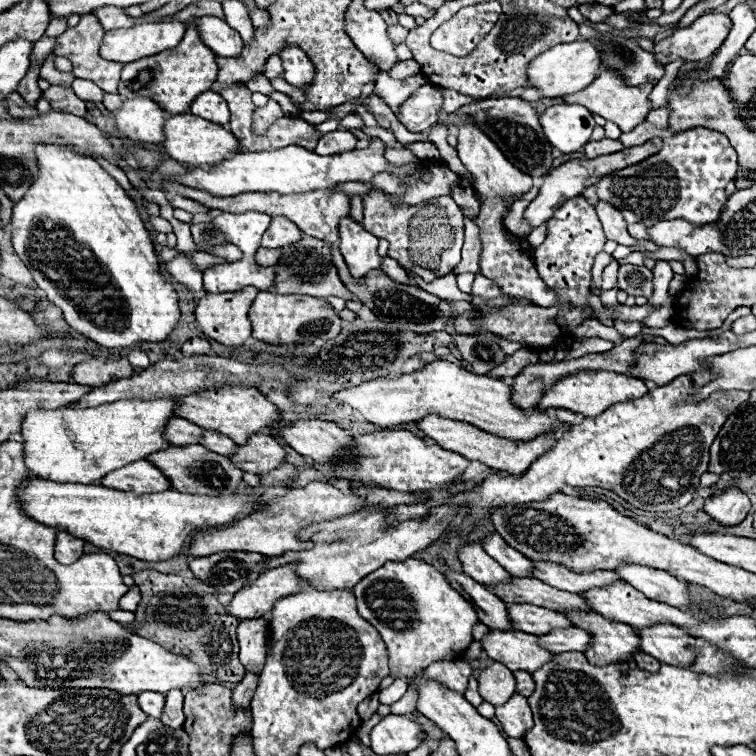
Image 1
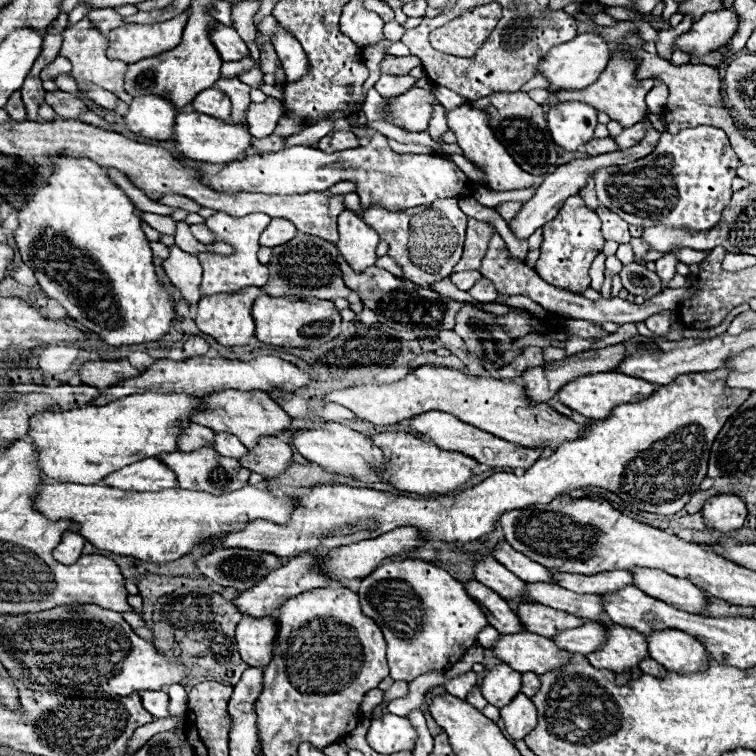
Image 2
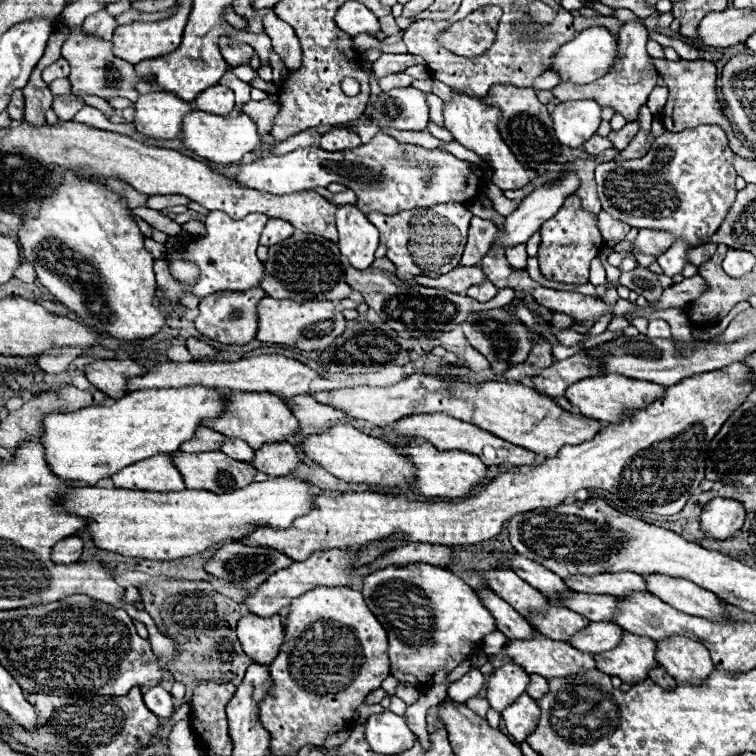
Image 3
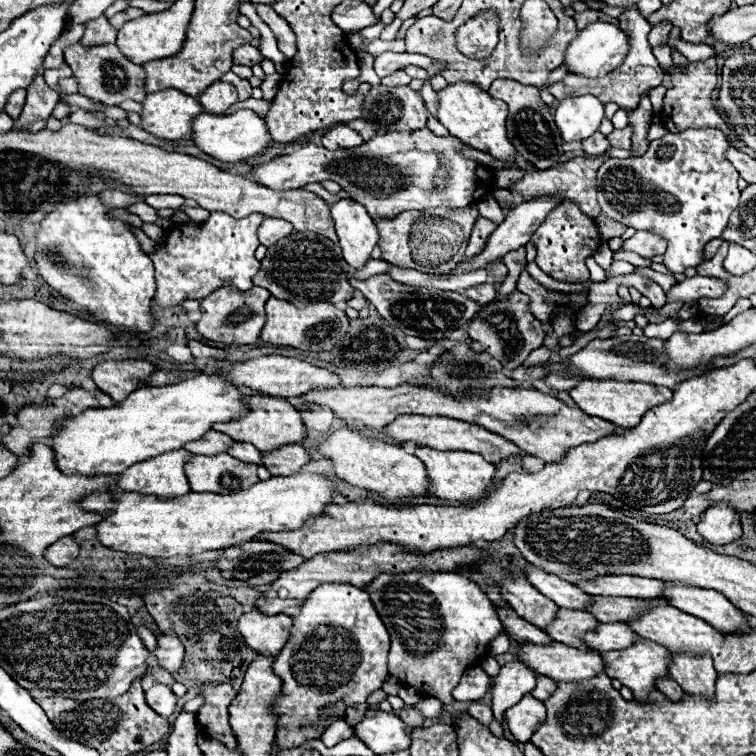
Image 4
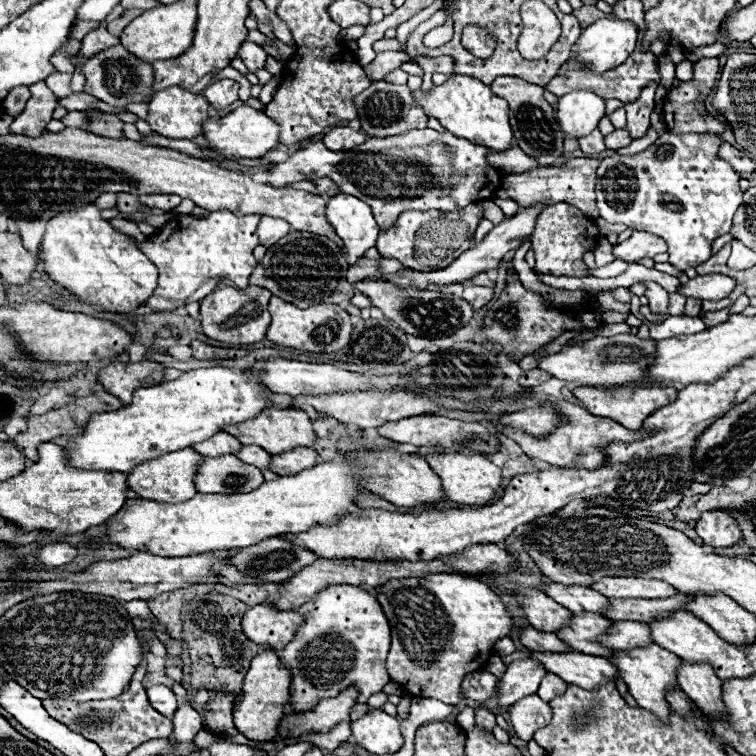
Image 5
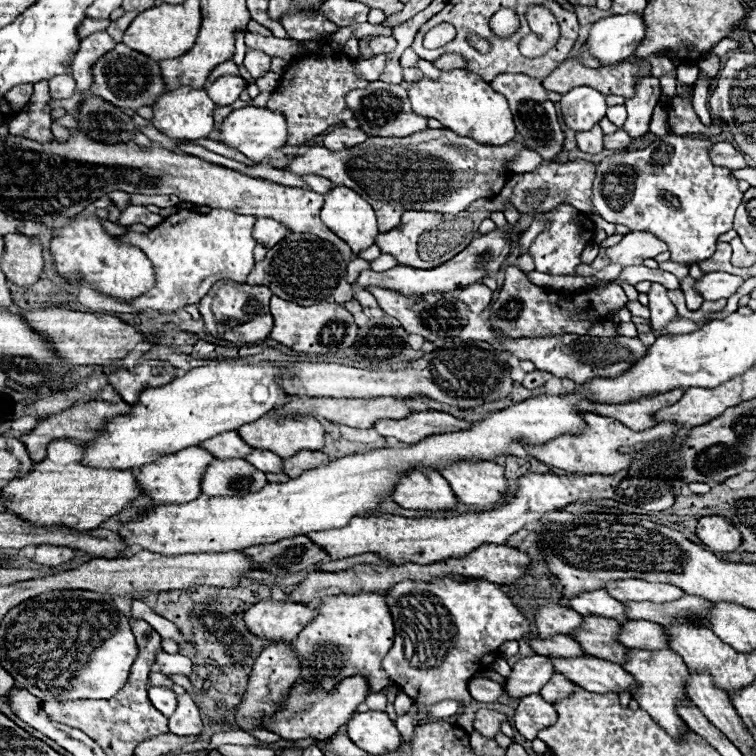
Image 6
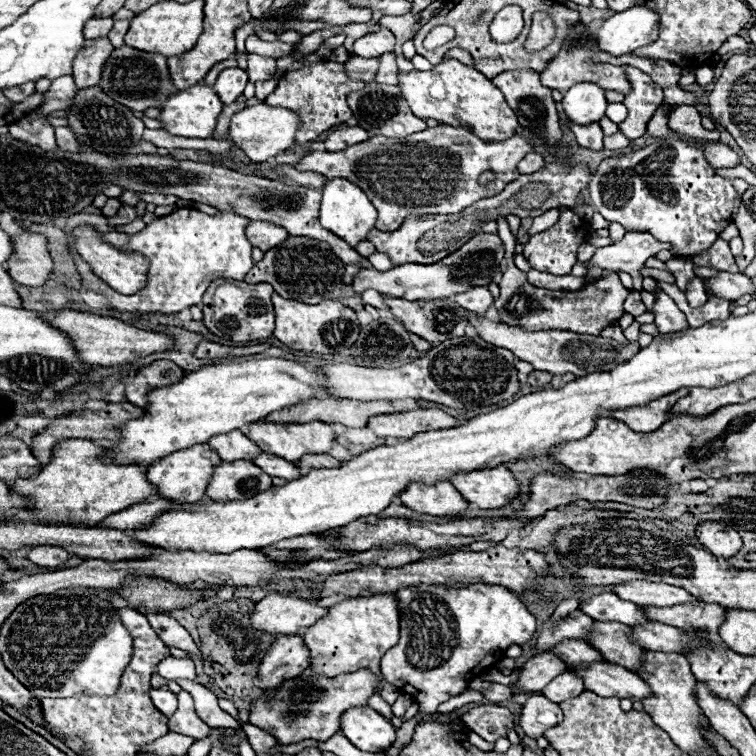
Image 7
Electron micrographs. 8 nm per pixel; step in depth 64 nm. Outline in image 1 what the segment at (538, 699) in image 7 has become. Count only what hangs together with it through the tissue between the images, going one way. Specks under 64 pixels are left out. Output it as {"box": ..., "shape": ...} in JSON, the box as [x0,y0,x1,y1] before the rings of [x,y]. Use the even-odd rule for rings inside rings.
{"box":[496,694,534,738],"shape":[[[514,694],[504,706],[496,706],[496,718],[510,738],[524,738],[524,734],[534,726],[528,700],[520,694]]]}

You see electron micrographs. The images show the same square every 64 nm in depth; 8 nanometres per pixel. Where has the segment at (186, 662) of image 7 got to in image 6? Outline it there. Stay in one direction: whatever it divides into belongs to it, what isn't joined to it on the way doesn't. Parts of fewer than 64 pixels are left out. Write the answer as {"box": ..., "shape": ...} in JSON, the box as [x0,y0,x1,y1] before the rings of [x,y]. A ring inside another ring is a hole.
{"box":[158,652,192,676],"shape":[[[160,652],[158,662],[160,662],[160,668],[162,668],[162,674],[166,674],[166,676],[174,676],[174,674],[190,676],[192,674],[192,660],[182,656],[182,654]]]}

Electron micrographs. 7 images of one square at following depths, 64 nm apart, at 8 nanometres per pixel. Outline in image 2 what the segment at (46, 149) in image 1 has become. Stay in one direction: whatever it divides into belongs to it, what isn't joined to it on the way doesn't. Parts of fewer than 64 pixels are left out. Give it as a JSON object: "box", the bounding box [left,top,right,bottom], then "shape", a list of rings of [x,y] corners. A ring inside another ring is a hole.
{"box":[14,158,174,346],"shape":[[[56,158],[54,164],[56,170],[54,176],[50,176],[48,186],[36,190],[36,194],[28,198],[28,206],[18,210],[20,226],[14,240],[24,264],[34,270],[36,280],[48,298],[58,300],[68,316],[82,324],[82,330],[96,332],[114,346],[158,340],[168,332],[174,308],[170,292],[156,278],[152,250],[140,228],[136,208],[126,194],[108,180],[106,170],[100,170],[96,162],[88,158]]]}

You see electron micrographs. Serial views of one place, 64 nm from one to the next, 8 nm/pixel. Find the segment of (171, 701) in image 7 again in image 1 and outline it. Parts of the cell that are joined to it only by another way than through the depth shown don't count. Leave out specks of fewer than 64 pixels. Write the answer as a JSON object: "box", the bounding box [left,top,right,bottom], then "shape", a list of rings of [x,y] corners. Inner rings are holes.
{"box":[138,692,166,718],"shape":[[[140,692],[138,694],[138,704],[150,718],[160,718],[162,716],[164,702],[166,702],[166,696],[160,694],[160,692]]]}

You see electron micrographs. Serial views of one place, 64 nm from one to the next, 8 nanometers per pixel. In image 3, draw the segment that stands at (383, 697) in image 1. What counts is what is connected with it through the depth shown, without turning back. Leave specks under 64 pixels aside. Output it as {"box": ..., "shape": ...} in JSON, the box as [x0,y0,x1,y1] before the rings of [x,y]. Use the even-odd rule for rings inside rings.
{"box":[396,682,420,704],"shape":[[[400,682],[398,688],[396,688],[396,696],[402,698],[406,704],[412,704],[412,702],[418,700],[420,690],[416,690],[412,684],[404,684],[404,682]]]}

